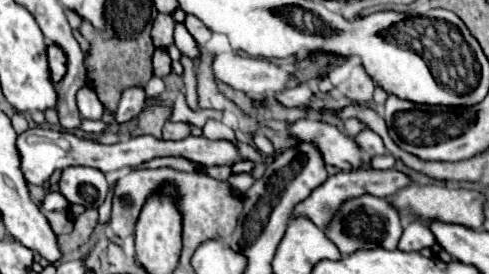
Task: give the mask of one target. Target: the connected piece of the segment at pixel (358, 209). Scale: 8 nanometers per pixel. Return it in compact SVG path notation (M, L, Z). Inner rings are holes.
M359 196L353 200L347 200L339 212L333 216L329 228L327 228L327 238L339 248L339 252L343 256L353 254L357 250L373 250L373 248L387 248L387 250L395 250L397 242L403 234L401 222L399 222L399 212L389 206L387 200L377 198L377 196Z

